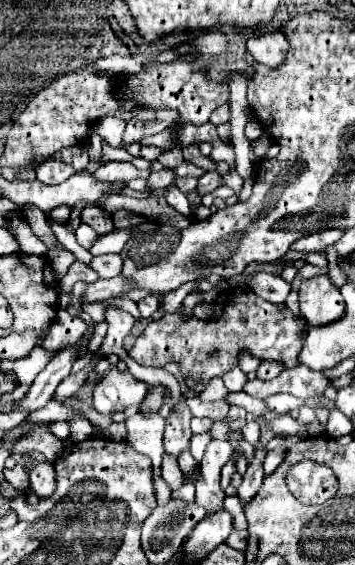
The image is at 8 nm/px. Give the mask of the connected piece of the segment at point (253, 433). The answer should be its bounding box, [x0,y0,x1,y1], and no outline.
[241,421,259,447]

